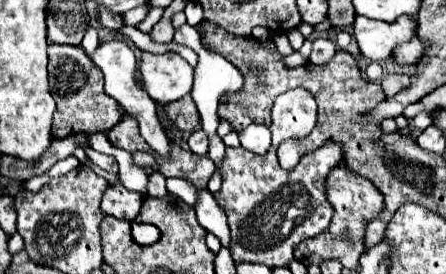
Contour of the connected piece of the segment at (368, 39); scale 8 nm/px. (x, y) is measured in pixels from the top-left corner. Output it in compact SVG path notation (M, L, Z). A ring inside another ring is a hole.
M357 16L353 24L353 36L363 58L371 62L385 62L399 42L405 42L413 36L415 28L417 24L407 16L401 16L393 24Z

